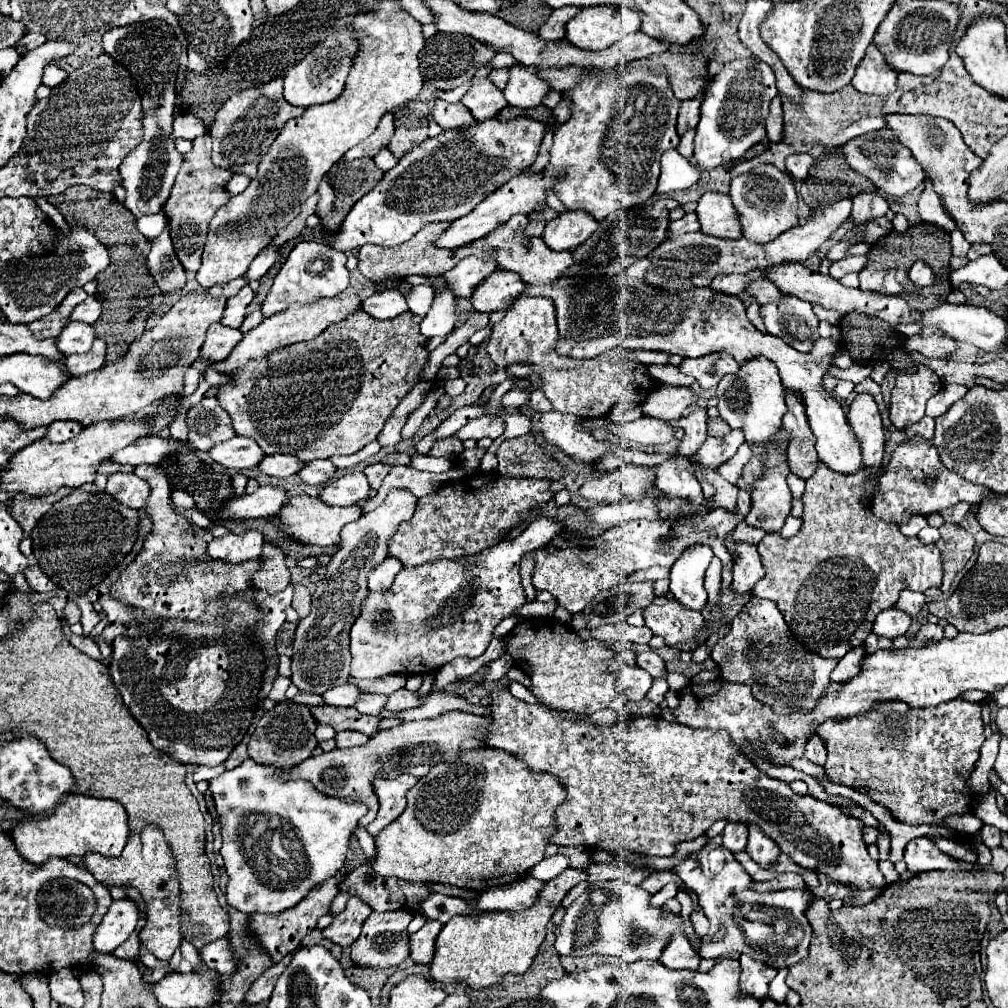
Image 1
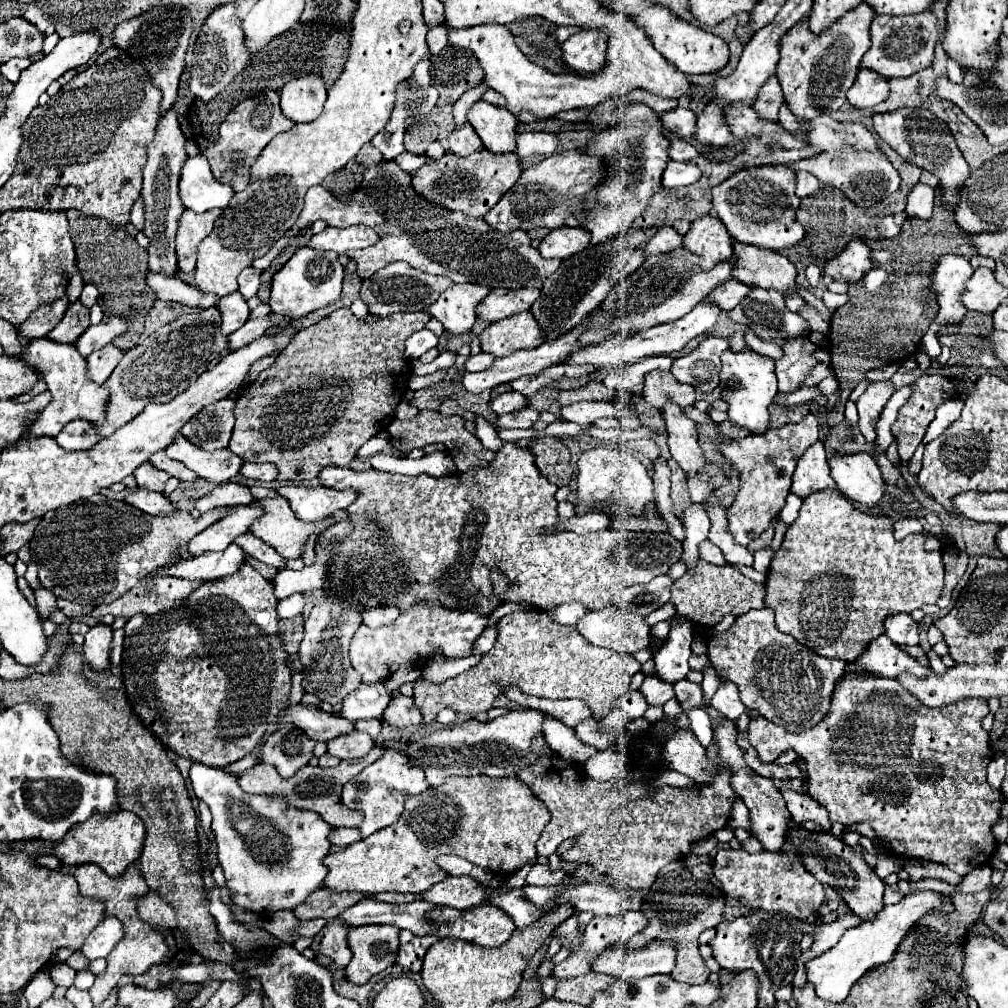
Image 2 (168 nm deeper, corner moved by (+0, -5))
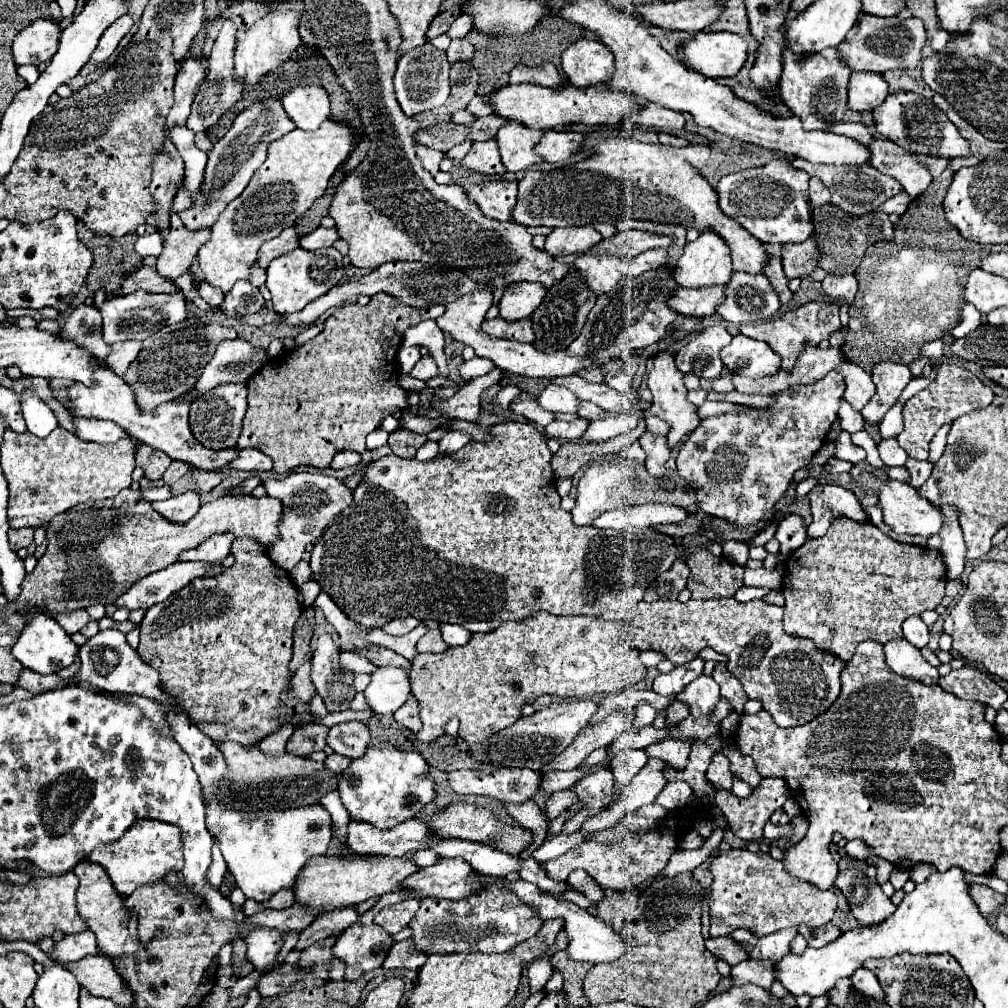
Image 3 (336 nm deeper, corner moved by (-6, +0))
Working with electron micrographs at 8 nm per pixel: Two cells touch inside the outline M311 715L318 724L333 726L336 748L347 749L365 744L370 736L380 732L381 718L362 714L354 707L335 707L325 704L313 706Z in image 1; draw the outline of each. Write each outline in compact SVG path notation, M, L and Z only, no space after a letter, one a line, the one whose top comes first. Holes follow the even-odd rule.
M325 704L313 706L311 715L318 724L333 726L335 731L351 730L363 733L368 737L380 732L381 718L369 714L362 714L354 707L335 707Z
M343 730L336 731L334 740L336 742L336 748L347 749L365 744L369 740L369 737L360 732Z

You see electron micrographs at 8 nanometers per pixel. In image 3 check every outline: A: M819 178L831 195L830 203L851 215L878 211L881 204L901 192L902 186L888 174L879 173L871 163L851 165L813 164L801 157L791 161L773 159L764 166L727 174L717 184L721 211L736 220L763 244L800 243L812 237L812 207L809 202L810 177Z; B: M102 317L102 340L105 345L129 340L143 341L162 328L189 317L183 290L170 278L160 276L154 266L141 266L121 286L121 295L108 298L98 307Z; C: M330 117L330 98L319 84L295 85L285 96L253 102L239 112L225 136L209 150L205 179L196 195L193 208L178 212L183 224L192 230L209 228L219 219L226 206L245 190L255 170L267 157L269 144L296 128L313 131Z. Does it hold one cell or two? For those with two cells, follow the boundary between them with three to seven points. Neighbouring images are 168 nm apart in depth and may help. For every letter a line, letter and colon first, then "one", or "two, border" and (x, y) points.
A: two, border (791, 161), (795, 167), (803, 169), (810, 176)
B: two, border (121, 295), (137, 289), (156, 293), (180, 293), (182, 295)
C: two, border (281, 99), (280, 102), (284, 111), (296, 126)

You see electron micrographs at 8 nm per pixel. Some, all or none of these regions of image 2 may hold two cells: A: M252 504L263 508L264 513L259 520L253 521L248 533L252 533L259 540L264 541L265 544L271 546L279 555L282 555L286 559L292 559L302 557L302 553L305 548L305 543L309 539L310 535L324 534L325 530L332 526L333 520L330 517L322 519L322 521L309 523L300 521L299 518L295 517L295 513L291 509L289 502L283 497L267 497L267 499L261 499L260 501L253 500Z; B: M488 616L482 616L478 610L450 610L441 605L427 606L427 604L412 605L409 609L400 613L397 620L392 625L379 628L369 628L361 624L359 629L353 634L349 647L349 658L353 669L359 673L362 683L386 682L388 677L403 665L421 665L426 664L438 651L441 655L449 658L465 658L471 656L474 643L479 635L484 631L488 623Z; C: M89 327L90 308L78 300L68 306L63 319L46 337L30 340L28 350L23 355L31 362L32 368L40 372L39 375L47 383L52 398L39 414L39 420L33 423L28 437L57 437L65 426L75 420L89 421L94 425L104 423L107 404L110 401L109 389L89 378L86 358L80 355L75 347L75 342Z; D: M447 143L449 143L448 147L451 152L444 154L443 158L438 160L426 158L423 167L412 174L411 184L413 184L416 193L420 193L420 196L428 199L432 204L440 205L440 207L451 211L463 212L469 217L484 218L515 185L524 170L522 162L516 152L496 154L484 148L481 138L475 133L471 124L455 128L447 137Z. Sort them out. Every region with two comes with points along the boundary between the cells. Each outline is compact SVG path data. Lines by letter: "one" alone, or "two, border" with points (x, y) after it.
A: one
B: one
C: two, border (46, 336), (56, 342), (65, 342), (74, 346)
D: two, border (484, 149), (477, 150), (466, 156), (460, 156), (451, 152)

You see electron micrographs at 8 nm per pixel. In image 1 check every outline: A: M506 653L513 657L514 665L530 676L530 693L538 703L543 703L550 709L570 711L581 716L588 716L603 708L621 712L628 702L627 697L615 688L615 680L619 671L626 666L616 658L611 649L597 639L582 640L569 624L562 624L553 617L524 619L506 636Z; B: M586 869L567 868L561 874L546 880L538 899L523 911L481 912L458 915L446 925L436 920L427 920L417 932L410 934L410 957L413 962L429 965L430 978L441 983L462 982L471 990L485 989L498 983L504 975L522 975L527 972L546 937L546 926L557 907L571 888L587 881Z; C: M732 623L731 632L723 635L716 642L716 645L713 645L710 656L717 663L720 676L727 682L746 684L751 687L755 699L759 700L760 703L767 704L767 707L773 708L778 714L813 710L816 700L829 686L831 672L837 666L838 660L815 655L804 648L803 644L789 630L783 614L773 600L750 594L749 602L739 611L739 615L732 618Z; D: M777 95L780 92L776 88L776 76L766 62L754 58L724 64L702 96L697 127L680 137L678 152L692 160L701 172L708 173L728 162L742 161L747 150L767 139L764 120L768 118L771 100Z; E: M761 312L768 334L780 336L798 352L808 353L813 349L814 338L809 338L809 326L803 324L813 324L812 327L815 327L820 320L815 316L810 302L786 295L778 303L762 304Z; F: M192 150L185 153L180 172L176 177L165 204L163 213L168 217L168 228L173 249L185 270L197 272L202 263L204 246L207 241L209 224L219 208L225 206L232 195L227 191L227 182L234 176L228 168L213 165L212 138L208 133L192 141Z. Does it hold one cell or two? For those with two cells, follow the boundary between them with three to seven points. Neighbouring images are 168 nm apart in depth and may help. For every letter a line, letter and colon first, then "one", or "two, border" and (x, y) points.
A: one
B: two, border (444, 925), (436, 935), (432, 960), (427, 964)
C: one
D: two, border (695, 129), (693, 144), (692, 159)
E: one
F: one

